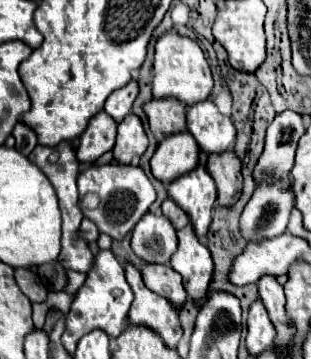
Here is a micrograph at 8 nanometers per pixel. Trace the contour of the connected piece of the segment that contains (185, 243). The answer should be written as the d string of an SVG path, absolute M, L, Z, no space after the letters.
M190 226L178 232L178 250L172 256L170 266L182 276L188 298L192 298L194 302L206 298L214 264L210 250L194 236L194 230Z

